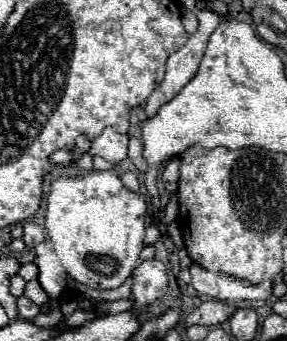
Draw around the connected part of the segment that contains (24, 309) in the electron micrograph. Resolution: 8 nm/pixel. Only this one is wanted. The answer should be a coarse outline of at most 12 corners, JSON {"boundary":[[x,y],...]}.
{"boundary":[[19,297],[19,315],[35,319],[39,307],[27,297]]}

